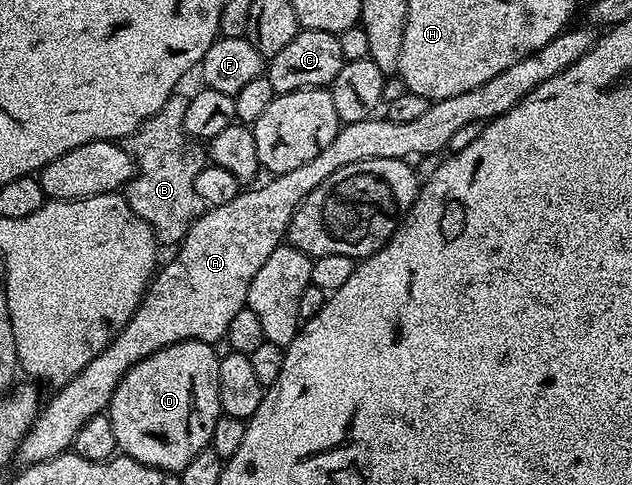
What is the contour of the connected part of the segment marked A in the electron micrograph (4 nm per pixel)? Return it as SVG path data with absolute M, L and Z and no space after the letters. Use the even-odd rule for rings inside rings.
M583 26L561 31L549 43L542 45L535 55L527 55L518 61L518 65L510 65L510 69L498 73L498 77L490 77L490 81L466 93L458 93L458 97L435 100L426 113L422 113L422 117L415 121L395 123L387 117L373 117L345 123L334 141L330 141L330 145L326 145L318 157L306 161L306 165L298 165L298 169L285 175L272 175L269 183L261 187L241 190L234 201L226 201L226 205L207 208L203 215L193 221L186 237L175 248L176 256L153 274L144 298L140 300L138 309L124 330L112 338L108 347L102 349L102 353L98 353L98 357L94 357L94 361L90 361L90 365L86 365L78 377L59 388L49 403L47 400L32 423L31 430L20 443L19 462L22 461L24 465L41 463L65 454L78 437L78 429L82 429L90 417L107 412L121 377L138 361L158 353L171 343L181 343L187 339L219 344L219 339L221 342L228 334L230 321L248 302L254 273L258 273L266 257L270 257L270 253L274 253L274 249L285 242L288 222L294 217L298 205L310 192L318 189L318 185L322 185L330 173L338 173L338 169L358 161L408 161L413 158L411 155L436 155L440 150L443 152L457 129L471 123L483 125L489 119L497 119L502 113L514 109L514 105L518 105L518 101L522 101L522 97L526 97L535 87L542 85L542 81L550 81L550 77L558 77L558 73L574 65L574 61L586 54L598 38L595 26Z

